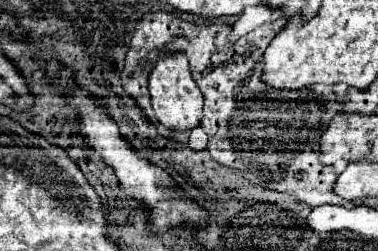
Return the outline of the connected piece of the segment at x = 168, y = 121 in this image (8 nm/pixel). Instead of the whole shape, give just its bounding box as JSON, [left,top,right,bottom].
[148,53,202,131]

